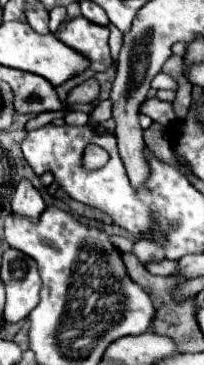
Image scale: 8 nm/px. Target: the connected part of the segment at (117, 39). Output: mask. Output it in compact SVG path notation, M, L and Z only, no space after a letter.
M109 24L110 36L109 36L109 46L111 56L114 60L118 59L120 49L123 44L123 34L113 25Z

